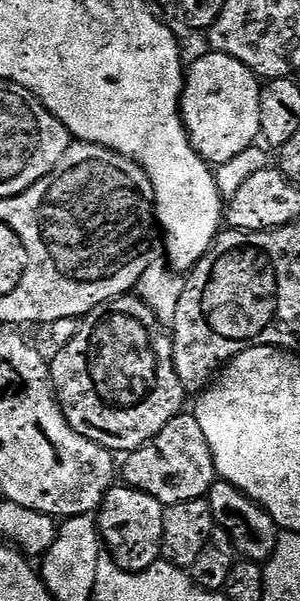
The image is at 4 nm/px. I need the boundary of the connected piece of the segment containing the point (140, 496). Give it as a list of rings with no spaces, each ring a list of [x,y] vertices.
[[[115,485],[109,493],[102,498],[102,506],[96,512],[98,521],[98,533],[102,536],[105,550],[114,564],[125,571],[143,571],[162,559],[162,538],[164,537],[164,505],[156,501],[143,491],[137,491],[135,487]]]

